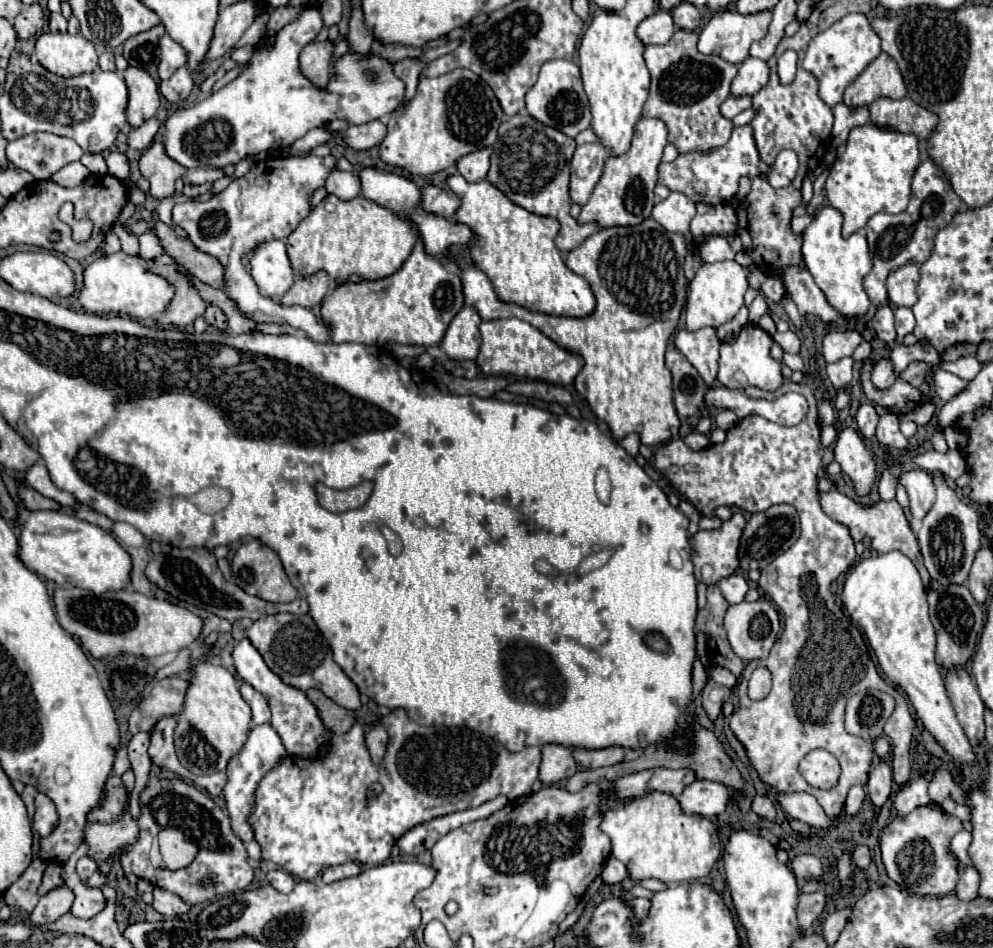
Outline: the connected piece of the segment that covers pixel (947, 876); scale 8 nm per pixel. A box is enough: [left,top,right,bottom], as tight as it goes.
[881,806,961,896]

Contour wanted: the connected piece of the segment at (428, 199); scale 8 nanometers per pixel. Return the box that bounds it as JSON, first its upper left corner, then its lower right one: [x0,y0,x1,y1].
[421,184,459,218]

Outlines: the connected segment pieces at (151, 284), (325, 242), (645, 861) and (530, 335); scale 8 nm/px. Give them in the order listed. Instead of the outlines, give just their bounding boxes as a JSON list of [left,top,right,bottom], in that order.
[[79,252,173,320],[287,196,417,286],[601,792,721,884],[477,318,583,386]]

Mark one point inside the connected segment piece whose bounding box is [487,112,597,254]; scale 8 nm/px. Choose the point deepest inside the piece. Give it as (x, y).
(530, 162)

